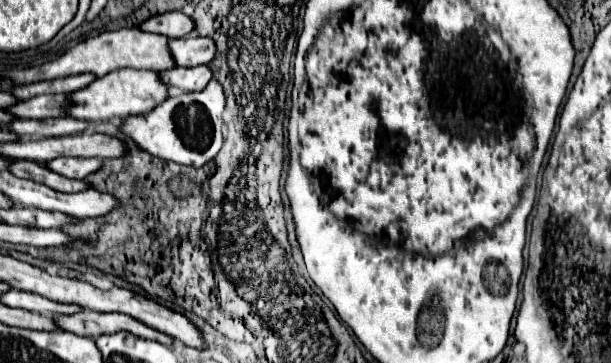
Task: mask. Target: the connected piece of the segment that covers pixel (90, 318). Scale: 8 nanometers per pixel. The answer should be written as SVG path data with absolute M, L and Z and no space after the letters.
M80 310L76 314L56 314L52 316L52 320L56 322L56 326L60 326L60 330L68 330L80 336L92 336L96 338L98 334L112 334L112 332L132 332L140 338L148 338L148 340L158 340L162 344L172 344L174 340L158 330L152 330L148 326L144 326L142 322L128 318L126 314L102 314L102 312L92 312L92 310Z

